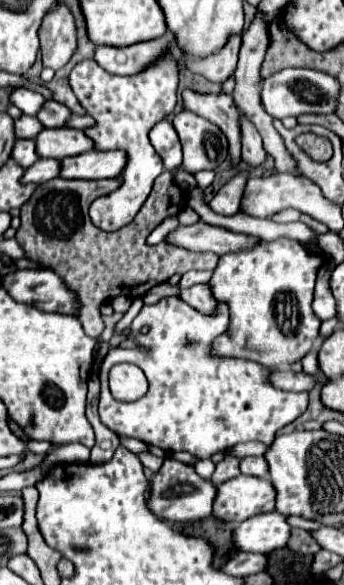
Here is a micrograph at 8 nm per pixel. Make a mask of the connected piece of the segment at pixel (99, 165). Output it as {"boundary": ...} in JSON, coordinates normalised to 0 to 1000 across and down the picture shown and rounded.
{"boundary":[[[253,258],[177,275],[183,306],[323,306],[363,285],[358,258]]]}

